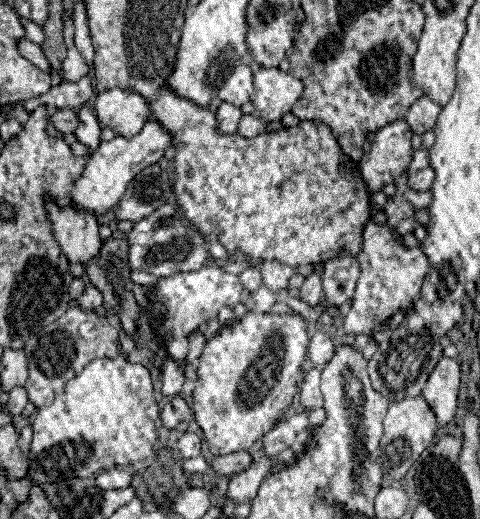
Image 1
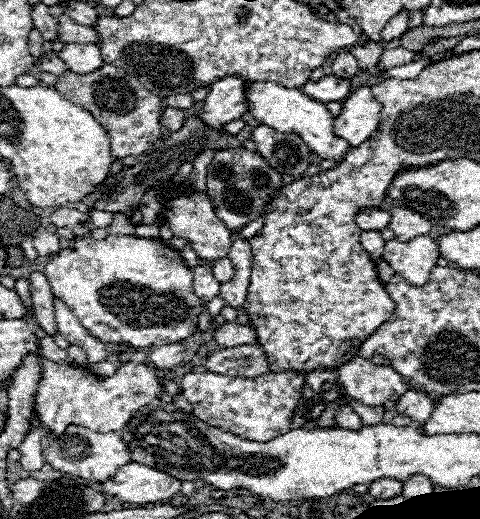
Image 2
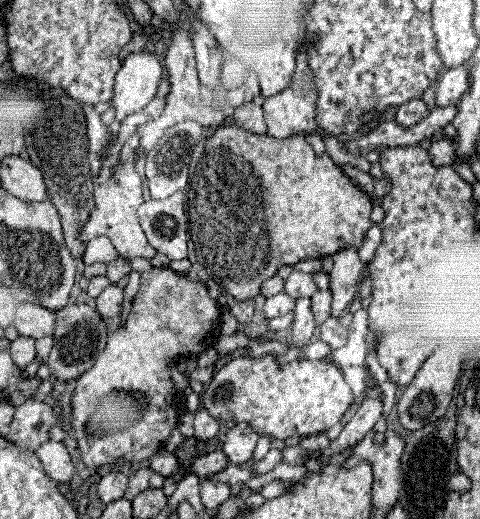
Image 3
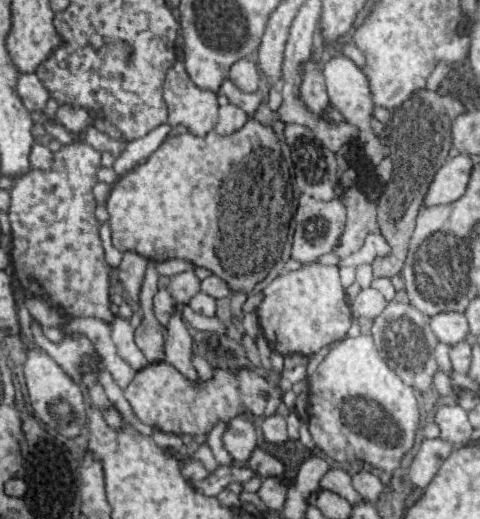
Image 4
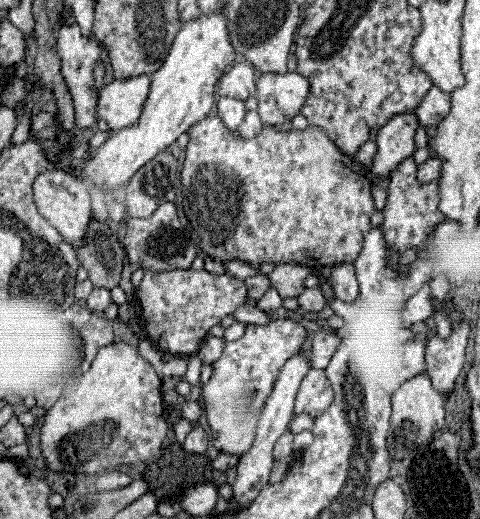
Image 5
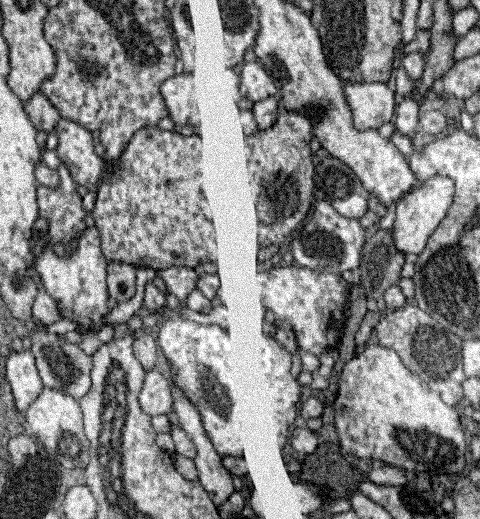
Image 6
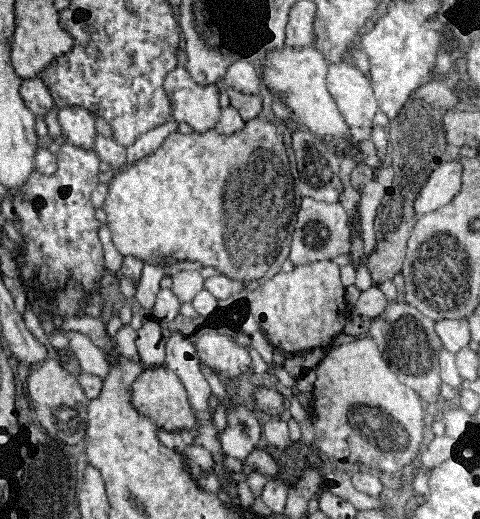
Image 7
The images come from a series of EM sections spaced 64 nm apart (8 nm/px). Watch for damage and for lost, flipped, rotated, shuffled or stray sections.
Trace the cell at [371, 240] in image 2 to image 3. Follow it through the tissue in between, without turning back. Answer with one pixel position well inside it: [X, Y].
[249, 116]

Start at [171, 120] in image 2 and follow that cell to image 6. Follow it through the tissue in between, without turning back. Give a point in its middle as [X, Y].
[393, 298]

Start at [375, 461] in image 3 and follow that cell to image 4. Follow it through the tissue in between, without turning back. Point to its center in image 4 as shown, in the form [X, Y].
[94, 504]

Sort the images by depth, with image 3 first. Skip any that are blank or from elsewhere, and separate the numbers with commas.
3, 4, 7, 5, 6, 1, 2

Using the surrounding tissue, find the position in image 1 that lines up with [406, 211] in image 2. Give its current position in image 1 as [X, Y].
[225, 87]

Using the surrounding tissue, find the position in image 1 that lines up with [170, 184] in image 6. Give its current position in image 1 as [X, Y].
[286, 180]

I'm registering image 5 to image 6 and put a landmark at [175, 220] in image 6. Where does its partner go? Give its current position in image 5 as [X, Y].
[281, 216]

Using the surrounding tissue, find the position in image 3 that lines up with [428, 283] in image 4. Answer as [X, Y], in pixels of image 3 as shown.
[51, 283]

